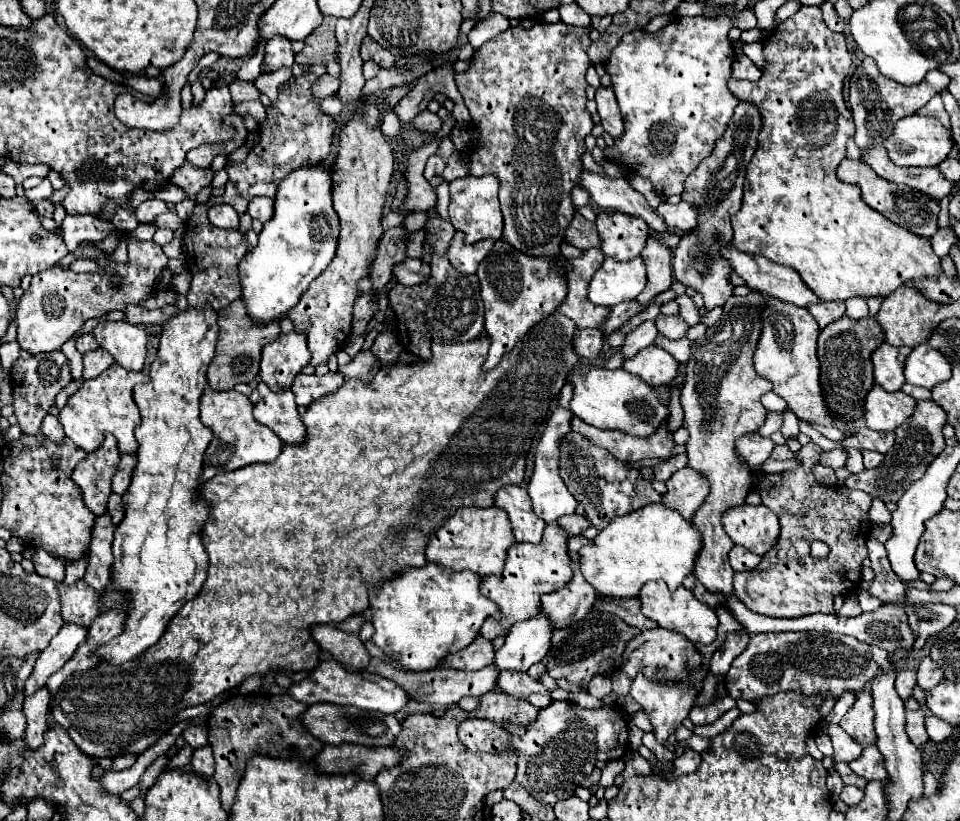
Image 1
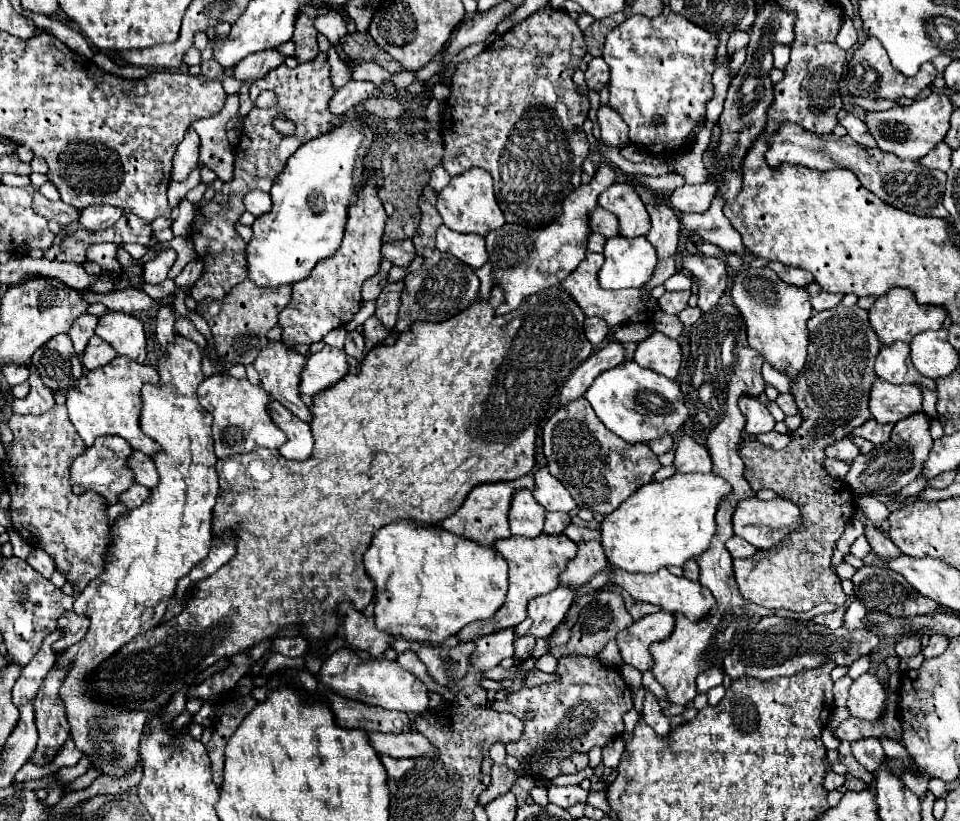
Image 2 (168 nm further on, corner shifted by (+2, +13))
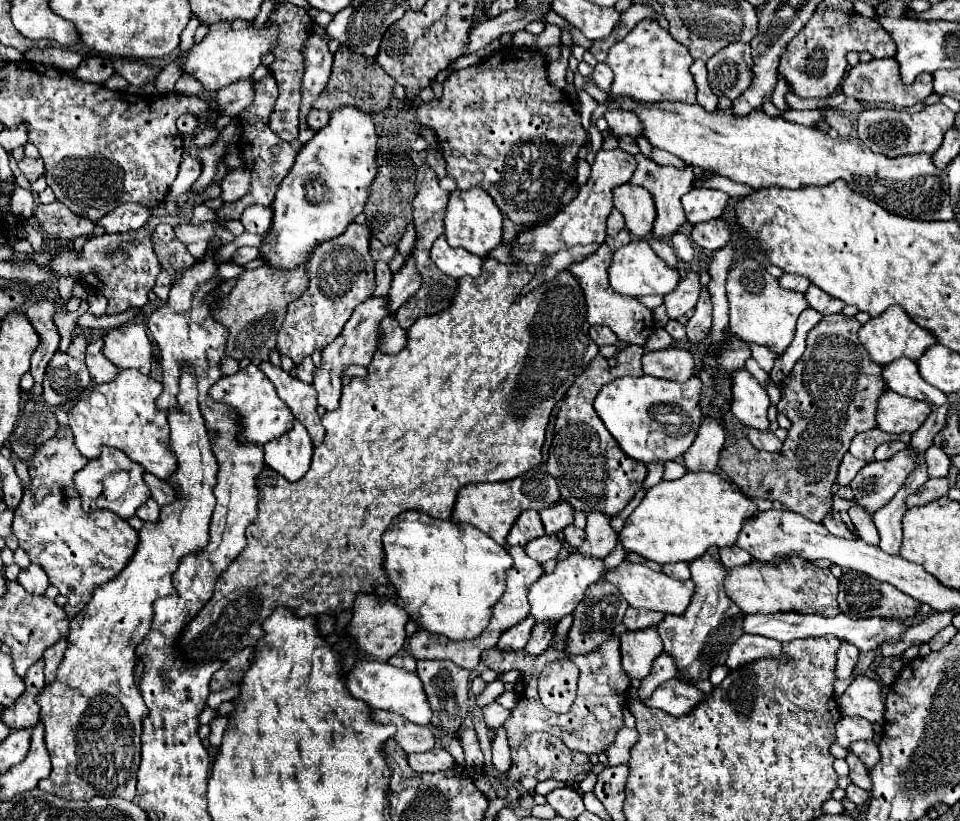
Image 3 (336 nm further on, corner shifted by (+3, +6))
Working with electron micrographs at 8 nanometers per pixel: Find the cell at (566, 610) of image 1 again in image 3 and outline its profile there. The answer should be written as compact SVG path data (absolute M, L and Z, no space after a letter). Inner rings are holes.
M588 513L586 515L586 541L578 549L578 553L586 557L604 559L618 541L618 533L610 525L612 517L604 517L604 513Z

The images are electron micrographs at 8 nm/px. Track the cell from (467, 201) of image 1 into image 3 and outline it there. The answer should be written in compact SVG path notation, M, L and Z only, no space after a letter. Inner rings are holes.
M472 187L468 191L456 189L450 193L450 203L446 207L444 235L446 235L450 247L462 247L462 249L486 259L488 253L492 249L496 249L502 241L502 213L496 207L496 203L492 201L492 197L488 197L488 193L484 193L484 189L480 189L480 187Z

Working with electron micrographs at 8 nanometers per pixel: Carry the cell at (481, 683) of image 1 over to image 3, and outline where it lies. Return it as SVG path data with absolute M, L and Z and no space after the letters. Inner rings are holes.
M528 615L522 623L518 623L512 629L502 633L502 637L498 641L498 649L502 649L502 651L520 651L520 649L524 649L524 645L528 643L528 637L532 633L532 627L534 627L534 621L532 621L532 615Z

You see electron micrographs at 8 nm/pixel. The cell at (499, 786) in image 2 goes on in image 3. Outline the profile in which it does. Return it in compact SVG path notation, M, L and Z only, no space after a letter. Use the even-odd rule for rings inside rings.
M532 733L516 749L512 749L512 767L508 771L508 777L514 779L514 783L518 783L520 777L536 777L538 781L574 781L578 773L590 773L592 769L594 765L590 763L588 755L568 749L558 737L552 737L548 733Z

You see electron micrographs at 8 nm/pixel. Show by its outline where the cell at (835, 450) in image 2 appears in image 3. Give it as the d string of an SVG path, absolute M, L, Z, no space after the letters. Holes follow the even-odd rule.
M846 453L844 459L842 459L842 463L840 463L840 471L838 471L838 479L836 479L836 483L838 483L840 487L850 485L850 481L856 477L856 473L858 473L864 465L868 465L868 461L864 461L864 459L856 459L854 455Z

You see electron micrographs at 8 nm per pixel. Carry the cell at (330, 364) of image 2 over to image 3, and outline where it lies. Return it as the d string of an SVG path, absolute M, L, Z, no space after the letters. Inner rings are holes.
M370 297L368 301L362 301L352 317L348 319L348 323L344 325L342 333L322 351L322 365L316 369L314 375L314 389L318 391L318 405L326 407L328 411L336 411L338 409L338 401L340 401L340 391L342 391L342 369L358 363L358 365L370 365L374 353L378 351L378 339L380 339L380 321L384 317L390 315L388 309L388 297Z

